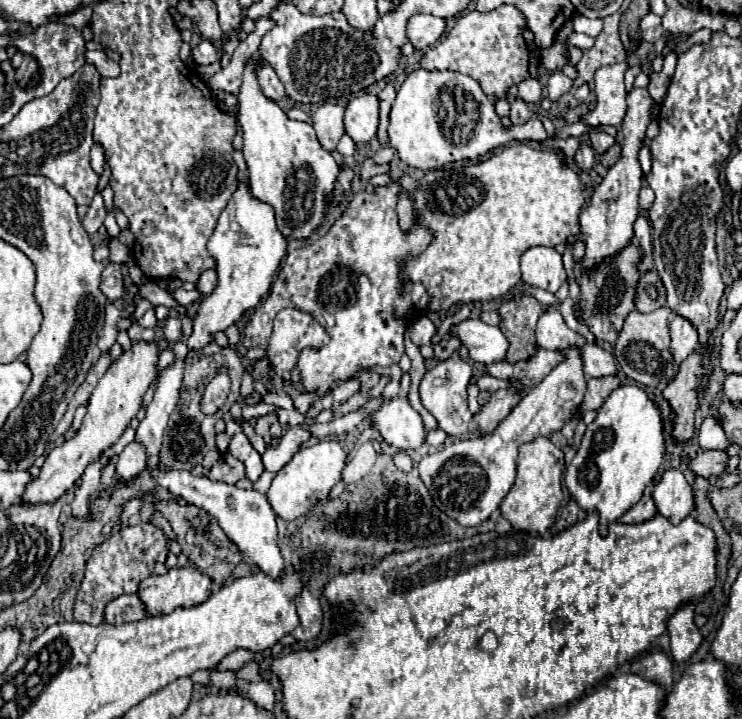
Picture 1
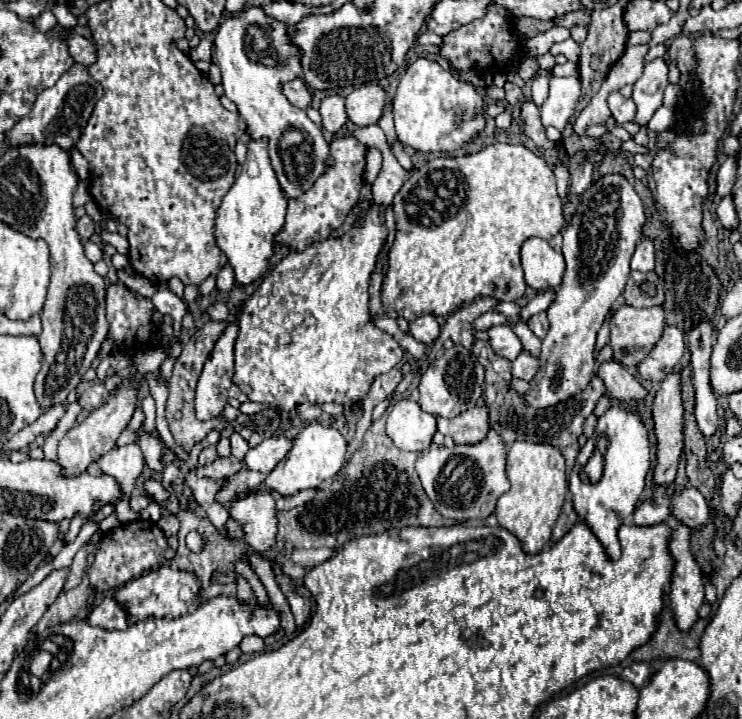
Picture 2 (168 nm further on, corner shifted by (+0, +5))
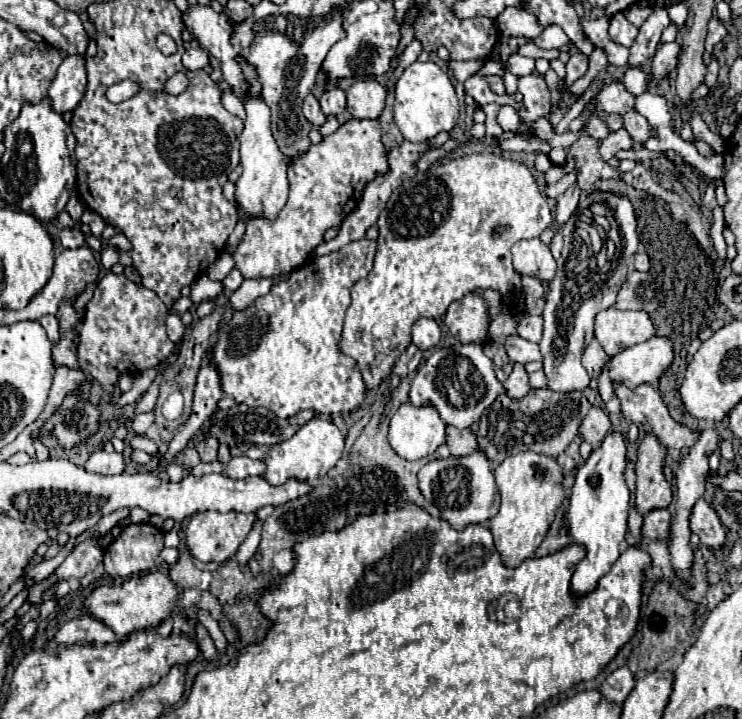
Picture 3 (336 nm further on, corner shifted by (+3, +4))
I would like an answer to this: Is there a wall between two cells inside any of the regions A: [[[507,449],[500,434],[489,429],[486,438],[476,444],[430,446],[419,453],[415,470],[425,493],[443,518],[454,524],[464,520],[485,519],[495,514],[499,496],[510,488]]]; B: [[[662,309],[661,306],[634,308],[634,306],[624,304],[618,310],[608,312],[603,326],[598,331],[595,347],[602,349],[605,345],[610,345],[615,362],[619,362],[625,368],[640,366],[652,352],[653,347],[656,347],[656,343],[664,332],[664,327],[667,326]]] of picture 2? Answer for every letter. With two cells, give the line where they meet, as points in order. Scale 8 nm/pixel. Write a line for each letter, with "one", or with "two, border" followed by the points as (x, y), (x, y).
A: one
B: two, border (613, 312), (609, 320), (609, 344)

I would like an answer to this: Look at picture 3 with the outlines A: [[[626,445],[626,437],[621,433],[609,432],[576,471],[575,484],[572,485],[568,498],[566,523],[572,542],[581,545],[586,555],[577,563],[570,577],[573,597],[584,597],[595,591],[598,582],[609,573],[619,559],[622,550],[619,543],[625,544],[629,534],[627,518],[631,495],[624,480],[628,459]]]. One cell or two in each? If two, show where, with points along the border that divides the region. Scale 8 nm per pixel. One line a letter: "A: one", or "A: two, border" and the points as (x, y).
A: one

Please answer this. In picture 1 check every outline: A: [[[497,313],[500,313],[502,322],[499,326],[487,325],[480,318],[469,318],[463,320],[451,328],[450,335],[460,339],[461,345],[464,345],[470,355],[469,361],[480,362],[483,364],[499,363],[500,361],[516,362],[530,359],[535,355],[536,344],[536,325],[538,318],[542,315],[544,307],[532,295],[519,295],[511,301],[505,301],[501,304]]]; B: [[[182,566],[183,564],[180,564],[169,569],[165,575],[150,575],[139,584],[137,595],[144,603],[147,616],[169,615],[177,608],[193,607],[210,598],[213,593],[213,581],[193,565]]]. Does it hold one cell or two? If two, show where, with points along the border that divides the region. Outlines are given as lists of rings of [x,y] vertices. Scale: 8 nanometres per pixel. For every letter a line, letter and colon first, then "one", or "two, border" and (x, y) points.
A: two, border (499, 326), (509, 343), (505, 359)
B: one

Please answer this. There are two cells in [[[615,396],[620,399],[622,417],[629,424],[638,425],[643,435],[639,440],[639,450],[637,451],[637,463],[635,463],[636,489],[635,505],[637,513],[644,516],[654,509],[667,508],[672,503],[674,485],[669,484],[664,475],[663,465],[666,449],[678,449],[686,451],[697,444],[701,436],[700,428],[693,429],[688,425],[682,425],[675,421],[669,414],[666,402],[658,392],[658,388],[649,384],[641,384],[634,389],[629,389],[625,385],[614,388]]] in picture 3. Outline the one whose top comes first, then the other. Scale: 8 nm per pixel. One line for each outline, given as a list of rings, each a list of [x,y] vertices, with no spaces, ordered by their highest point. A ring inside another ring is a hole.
[[[641,384],[634,389],[629,389],[625,385],[614,388],[615,396],[620,399],[622,417],[629,424],[635,423],[641,431],[646,434],[654,435],[657,437],[664,447],[670,449],[678,449],[679,451],[686,451],[697,444],[701,436],[700,428],[693,429],[688,425],[682,425],[675,421],[669,414],[666,402],[658,392],[658,388],[649,384]]]
[[[643,433],[639,440],[639,450],[637,451],[637,463],[635,463],[636,489],[635,489],[635,505],[637,513],[644,516],[654,509],[667,508],[672,503],[674,485],[669,484],[664,475],[663,465],[666,448],[661,441],[654,435]]]

